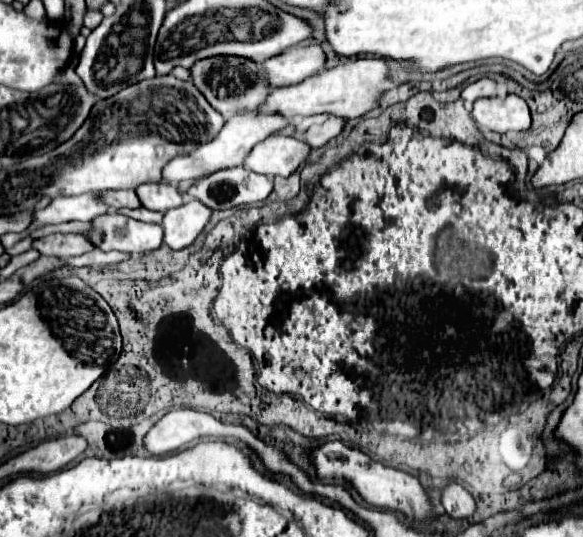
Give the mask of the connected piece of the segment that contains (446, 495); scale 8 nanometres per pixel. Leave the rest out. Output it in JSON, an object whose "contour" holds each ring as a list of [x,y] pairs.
{"contour":[[[449,482],[447,486],[441,488],[441,504],[445,506],[445,512],[451,518],[467,518],[475,512],[473,498],[463,486],[455,482]]]}

